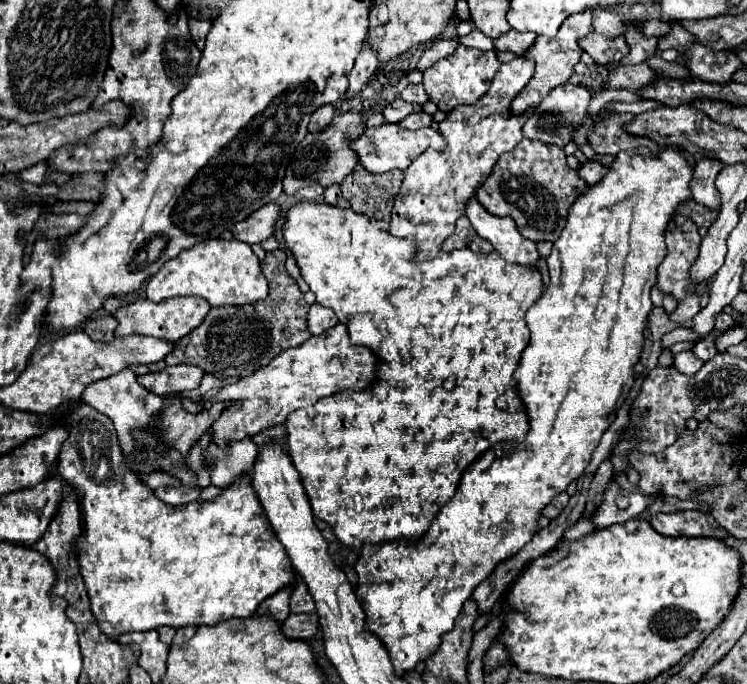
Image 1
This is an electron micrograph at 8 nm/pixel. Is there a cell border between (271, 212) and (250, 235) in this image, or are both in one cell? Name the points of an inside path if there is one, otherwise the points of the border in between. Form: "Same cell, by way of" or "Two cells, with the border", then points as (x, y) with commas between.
Same cell, by way of (253, 235)

